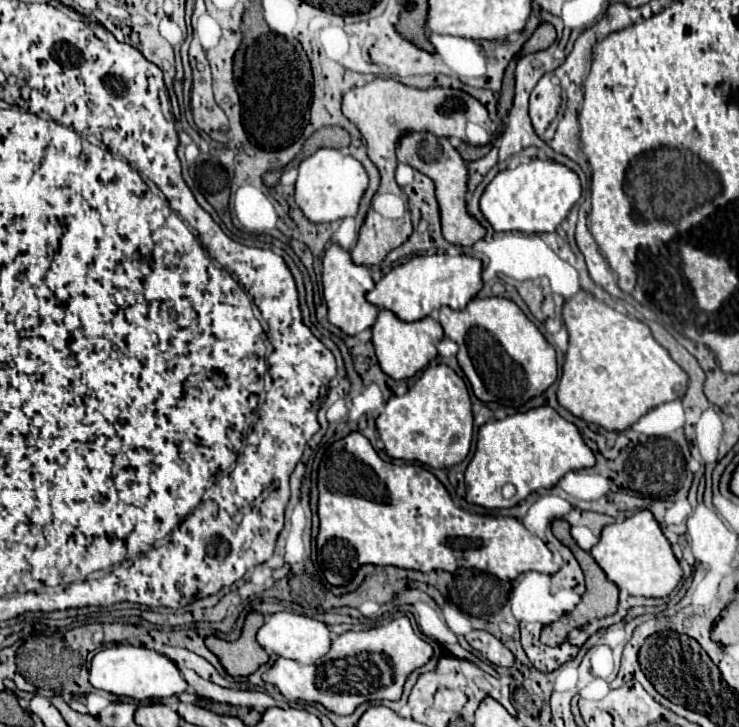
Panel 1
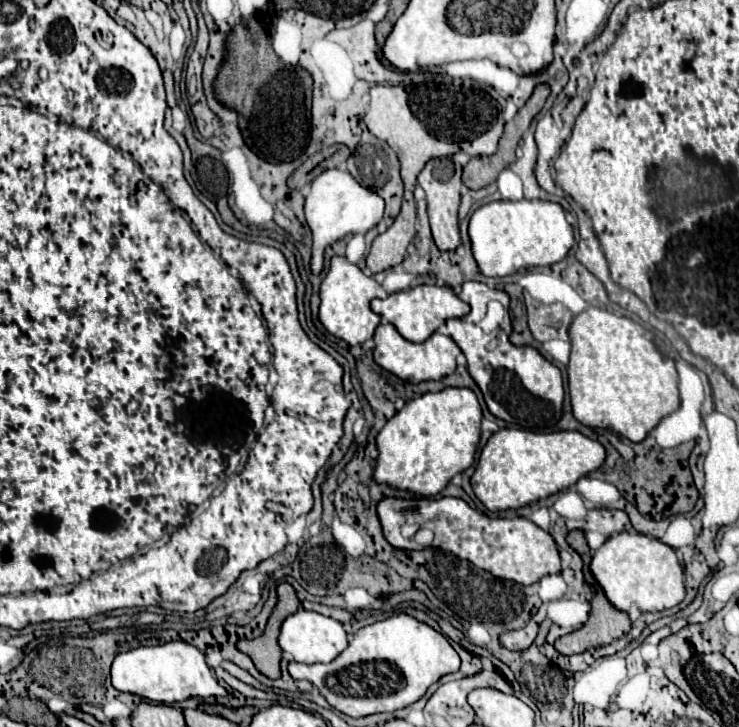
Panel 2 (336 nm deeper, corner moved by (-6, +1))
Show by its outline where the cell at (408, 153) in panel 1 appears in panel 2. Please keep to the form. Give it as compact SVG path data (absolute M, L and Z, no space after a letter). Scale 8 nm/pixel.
M442 157L428 161L422 173L418 175L418 185L426 191L432 237L440 251L454 251L460 245L460 233L458 233L458 205L460 205L460 187L462 187L460 173L462 167L454 163L452 157Z

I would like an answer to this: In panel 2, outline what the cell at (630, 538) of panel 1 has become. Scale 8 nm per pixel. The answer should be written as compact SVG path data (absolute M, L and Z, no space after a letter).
M622 531L596 549L590 573L604 589L608 601L626 613L632 607L638 611L664 611L684 599L684 571L678 563L676 551L658 539L636 531Z

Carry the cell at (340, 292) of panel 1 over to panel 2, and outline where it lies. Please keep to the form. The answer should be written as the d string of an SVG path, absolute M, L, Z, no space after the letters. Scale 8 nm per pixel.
M332 257L330 271L324 277L322 287L320 287L320 315L318 317L332 335L336 335L338 339L344 339L348 345L360 345L372 339L376 327L382 321L370 309L370 301L376 297L384 299L386 295L388 293L382 289L382 285L374 277L366 277L346 257Z

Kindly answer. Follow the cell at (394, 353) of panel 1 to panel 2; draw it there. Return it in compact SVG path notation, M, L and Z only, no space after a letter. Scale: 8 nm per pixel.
M382 323L374 333L374 341L376 341L374 361L382 369L396 375L398 379L404 379L410 383L422 383L422 381L430 381L430 379L438 381L456 371L456 357L460 355L460 347L448 335L434 333L424 343L410 343L396 331L394 325Z

